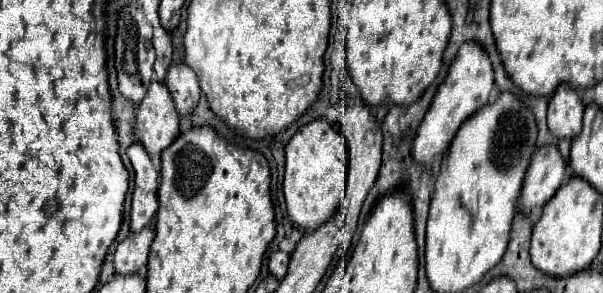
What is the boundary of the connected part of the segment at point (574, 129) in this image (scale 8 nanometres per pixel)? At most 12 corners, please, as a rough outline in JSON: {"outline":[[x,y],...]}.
{"outline":[[559,86],[549,100],[547,126],[555,138],[581,132],[581,98]]}

